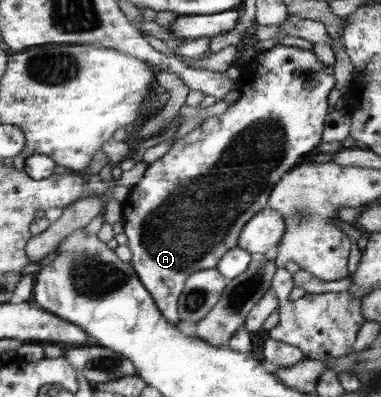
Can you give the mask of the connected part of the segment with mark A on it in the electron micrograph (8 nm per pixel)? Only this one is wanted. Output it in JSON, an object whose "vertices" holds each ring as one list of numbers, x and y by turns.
{"vertices":[[293,43,289,45,276,44,273,48,262,51,259,55,255,55,252,60,249,60,237,75,241,97,233,104,228,104,227,110,221,116,208,118,201,123,198,129,177,139,163,158,148,164,142,180,136,186,130,188,131,196,123,202,122,221,125,236,128,238,127,246,132,252,131,264,133,269,139,276,141,283,152,294,164,317,174,325,181,320,179,298,180,294,184,292,184,286,187,284,188,278,192,277,193,273,201,270,216,269,220,258,238,244,240,234,249,220,268,207,268,200,277,182,280,182,281,178,289,173,289,170,295,169,297,165,301,164,303,158,315,152,315,150,317,151,317,145,321,143,321,135,323,135,325,117,328,115,327,110,329,110,327,96,333,88,336,88,335,71,330,66,324,65,312,50,296,47]]}

